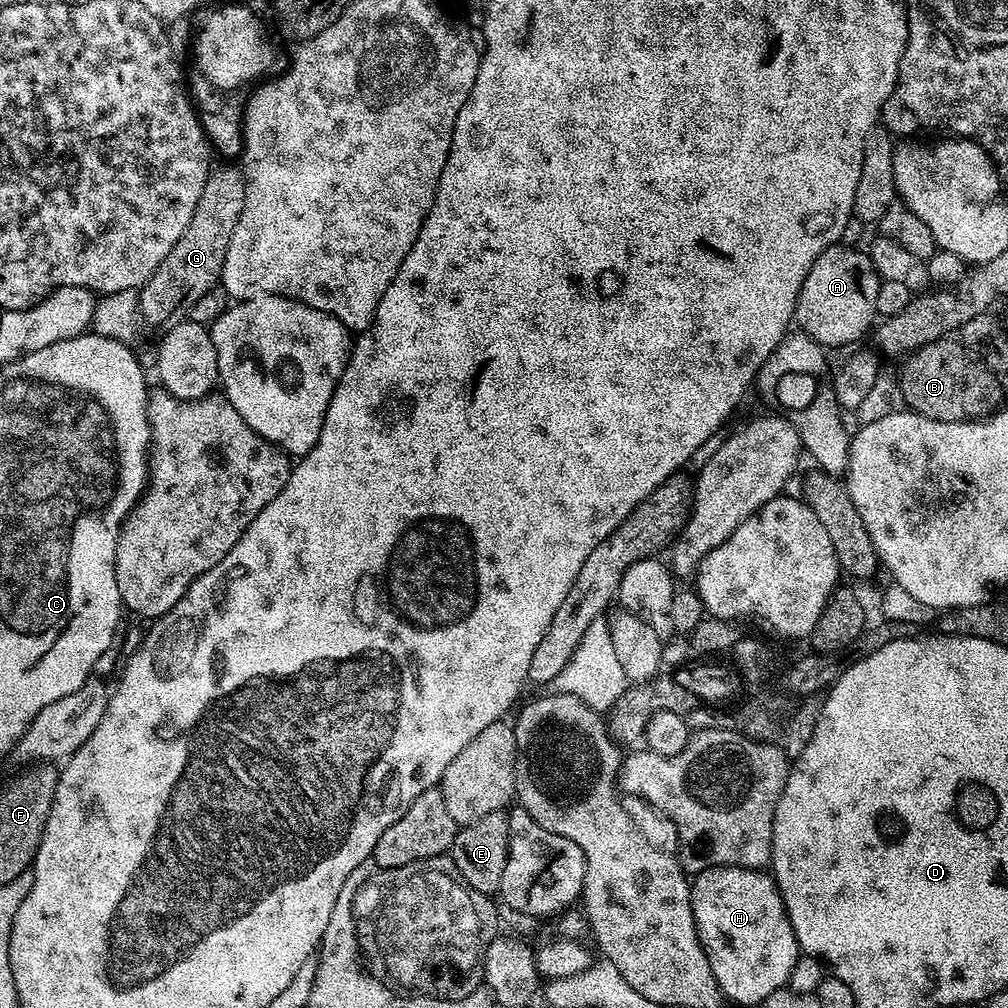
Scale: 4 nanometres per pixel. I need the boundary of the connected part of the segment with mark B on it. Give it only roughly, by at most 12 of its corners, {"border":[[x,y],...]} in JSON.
{"border":[[959,339],[924,344],[898,372],[905,405],[942,422],[1001,407],[1001,377]]}

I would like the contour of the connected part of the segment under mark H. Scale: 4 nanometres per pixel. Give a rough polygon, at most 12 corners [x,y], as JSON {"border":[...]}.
{"border":[[708,868],[696,933],[731,1003],[785,987],[802,953],[775,879]]}

